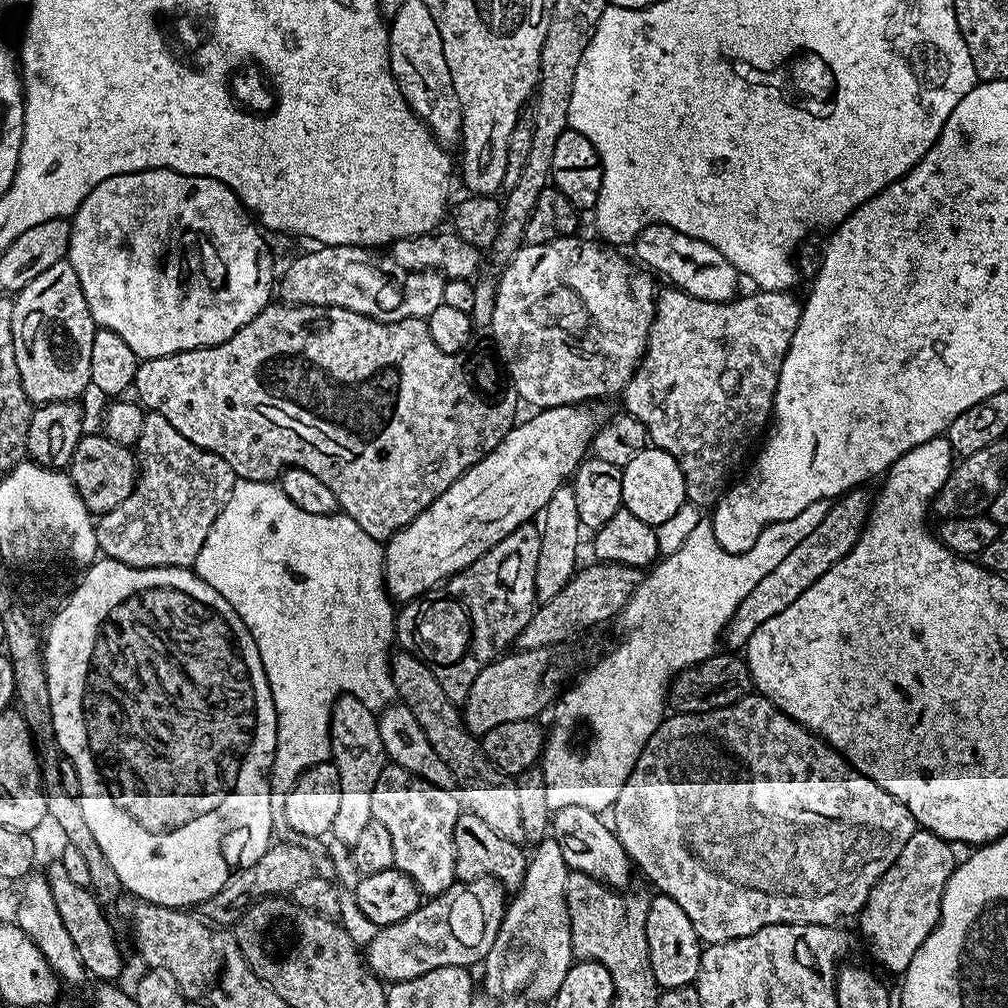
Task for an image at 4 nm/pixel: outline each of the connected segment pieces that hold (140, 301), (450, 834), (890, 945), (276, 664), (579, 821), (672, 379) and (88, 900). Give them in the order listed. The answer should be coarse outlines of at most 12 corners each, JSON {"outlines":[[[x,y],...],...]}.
{"outlines":[[[220,180],[98,182],[66,258],[140,360],[226,342],[273,299]],[[389,763],[370,794],[394,866],[425,897],[457,883],[455,791]],[[917,830],[858,923],[903,974],[940,923],[953,845]],[[237,479],[194,571],[258,646],[272,807],[397,699],[384,550]],[[586,806],[551,815],[569,869],[624,886],[634,865]],[[663,293],[627,415],[715,505],[802,304]],[[58,862],[50,895],[85,973],[119,981],[116,932],[91,888]]]}

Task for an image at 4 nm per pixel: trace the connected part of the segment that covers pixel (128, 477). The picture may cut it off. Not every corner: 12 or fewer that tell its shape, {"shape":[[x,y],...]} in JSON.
{"shape":[[86,434],[66,471],[89,512],[113,512],[136,485],[136,453]]}

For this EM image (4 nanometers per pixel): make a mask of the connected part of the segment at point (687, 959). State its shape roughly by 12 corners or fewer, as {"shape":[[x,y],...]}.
{"shape":[[651,897],[646,942],[661,989],[695,985],[702,941],[686,910]]}

